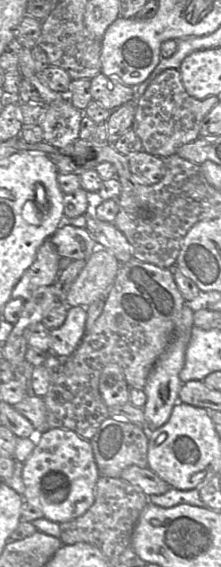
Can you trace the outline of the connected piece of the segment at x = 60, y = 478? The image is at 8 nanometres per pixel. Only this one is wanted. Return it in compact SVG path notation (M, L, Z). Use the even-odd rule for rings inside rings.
M50 428L36 434L36 446L23 463L24 500L37 507L44 518L64 523L82 516L95 501L98 471L90 440L68 429Z

